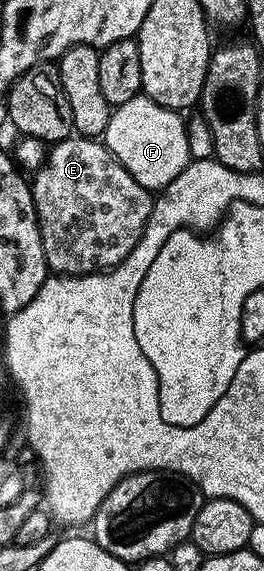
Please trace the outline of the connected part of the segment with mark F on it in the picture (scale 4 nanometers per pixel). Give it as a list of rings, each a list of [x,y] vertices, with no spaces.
[[[140,93],[125,101],[111,112],[111,120],[101,136],[102,142],[121,161],[121,165],[138,183],[148,189],[168,187],[182,173],[191,159],[189,141],[187,140],[187,125],[184,116],[177,111],[171,111],[155,104],[151,99]]]

